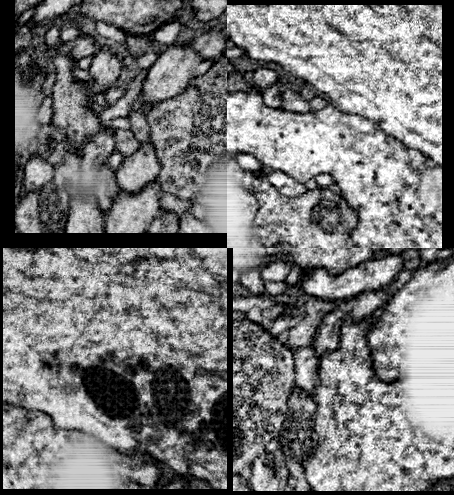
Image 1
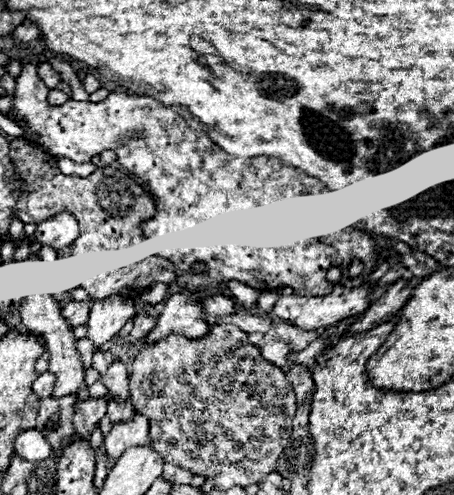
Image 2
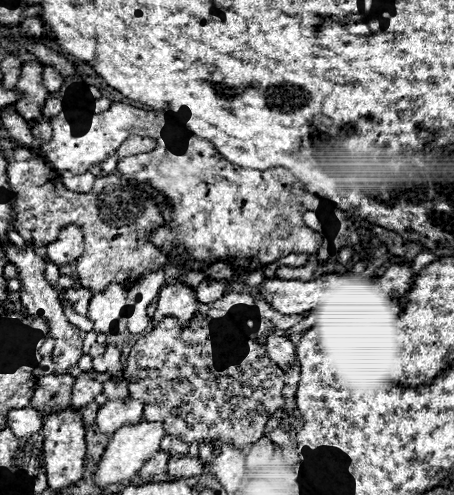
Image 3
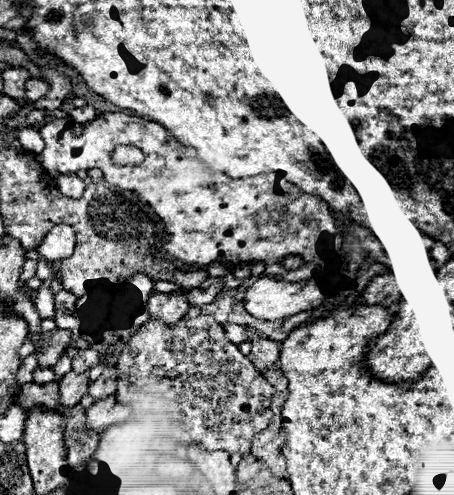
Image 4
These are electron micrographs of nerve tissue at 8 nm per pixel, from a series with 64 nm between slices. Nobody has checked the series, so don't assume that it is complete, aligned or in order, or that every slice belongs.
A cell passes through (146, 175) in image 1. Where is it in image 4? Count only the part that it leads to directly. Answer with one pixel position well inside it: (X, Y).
(108, 412)

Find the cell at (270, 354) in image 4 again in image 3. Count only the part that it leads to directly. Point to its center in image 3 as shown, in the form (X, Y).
(281, 348)

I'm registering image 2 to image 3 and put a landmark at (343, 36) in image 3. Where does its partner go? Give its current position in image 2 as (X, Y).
(334, 26)

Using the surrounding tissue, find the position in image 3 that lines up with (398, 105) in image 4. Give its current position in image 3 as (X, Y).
(388, 111)

